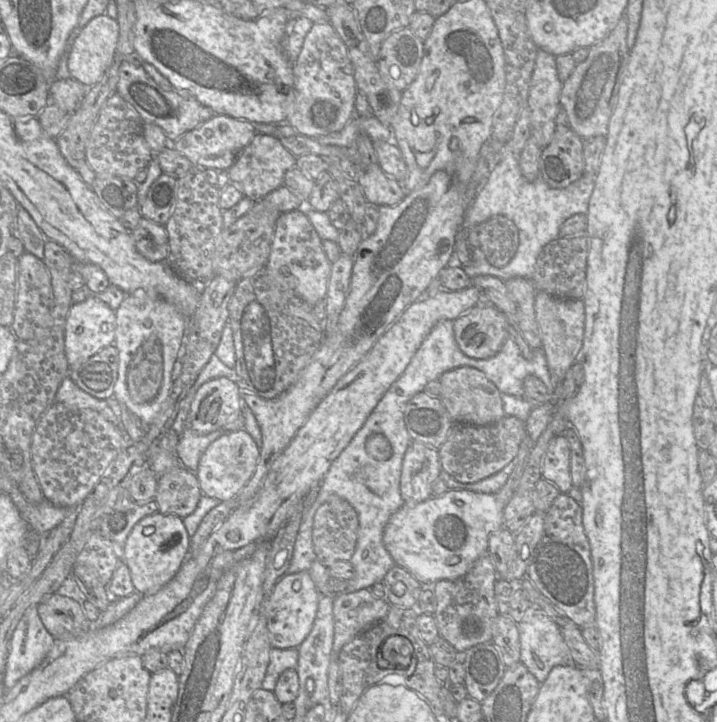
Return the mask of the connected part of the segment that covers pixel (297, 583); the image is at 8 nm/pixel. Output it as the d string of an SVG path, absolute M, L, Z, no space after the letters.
M308 571L285 574L275 585L272 593L265 598L262 613L267 622L269 640L273 648L294 649L310 633L321 594L317 590Z

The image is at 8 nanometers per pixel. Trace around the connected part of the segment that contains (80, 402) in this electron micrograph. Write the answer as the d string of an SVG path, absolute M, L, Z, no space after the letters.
M67 375L61 383L55 398L56 403L64 403L82 409L92 409L100 413L109 422L116 425L128 439L121 420L109 405L109 400L100 400L81 390Z

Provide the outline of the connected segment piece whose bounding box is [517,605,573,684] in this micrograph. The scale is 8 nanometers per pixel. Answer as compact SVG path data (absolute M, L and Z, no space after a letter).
M531 605L523 619L517 623L520 639L520 662L541 684L555 666L573 664L568 646L560 627L538 606Z

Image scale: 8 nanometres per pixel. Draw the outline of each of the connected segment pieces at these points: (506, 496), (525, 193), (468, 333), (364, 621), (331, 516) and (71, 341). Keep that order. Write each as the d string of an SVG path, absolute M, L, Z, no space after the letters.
M519 470L510 474L505 485L493 494L449 490L416 504L404 504L391 515L383 533L383 544L395 564L408 570L420 583L452 580L466 574L482 554L488 553L490 534L504 527L503 510L513 495L521 472Z
M508 153L494 167L468 208L463 226L468 228L468 243L473 248L472 262L462 266L466 274L475 276L493 276L502 280L514 277L531 279L537 258L543 248L559 237L561 225L570 217L588 213L589 203L596 184L596 175L586 174L566 188L550 187L541 178L528 181L519 166L519 155Z
M474 306L453 322L454 336L459 349L468 357L485 359L500 351L508 337L505 315L496 307L484 308Z
M368 588L334 595L334 641L332 650L339 654L342 647L356 635L383 620L390 605L376 598Z
M331 495L316 511L312 528L312 542L317 559L329 567L336 561L349 561L358 538L358 515L345 499Z
M93 296L83 302L72 304L65 331L65 353L70 371L79 368L107 346L114 345L116 327L115 311L97 297Z

